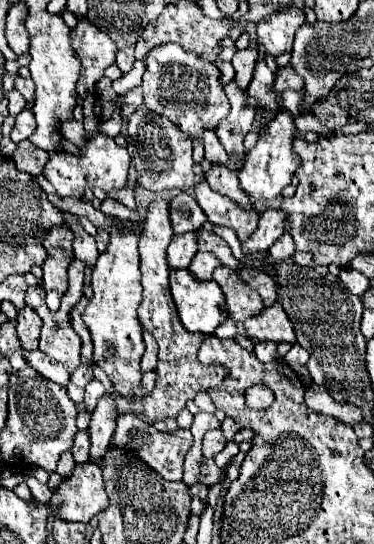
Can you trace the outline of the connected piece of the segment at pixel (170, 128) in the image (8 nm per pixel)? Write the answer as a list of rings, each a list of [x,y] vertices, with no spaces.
[[[138,108],[128,118],[128,150],[134,158],[138,184],[142,188],[152,192],[168,188],[190,190],[196,184],[196,176],[192,172],[192,140],[184,136],[184,132],[178,130],[176,124],[172,124],[168,118],[158,116],[156,112],[148,112],[146,108]]]

